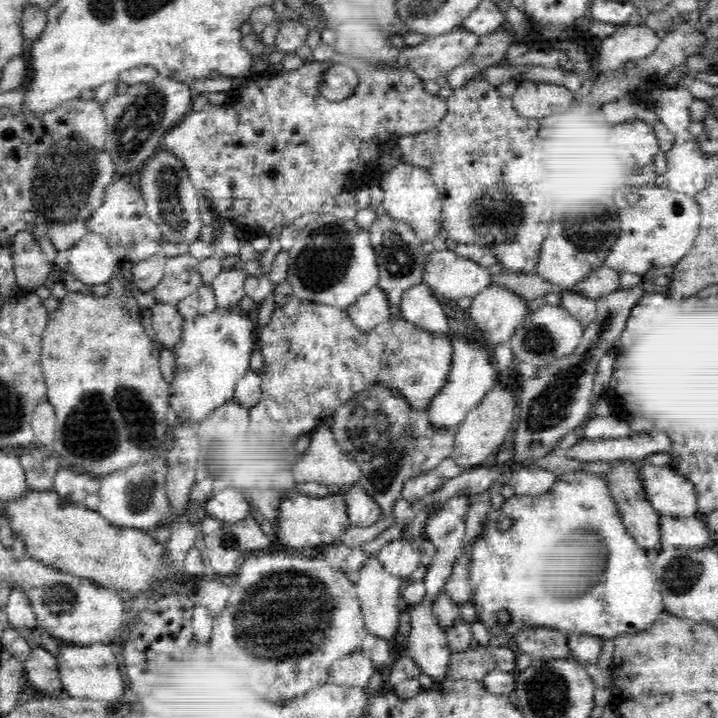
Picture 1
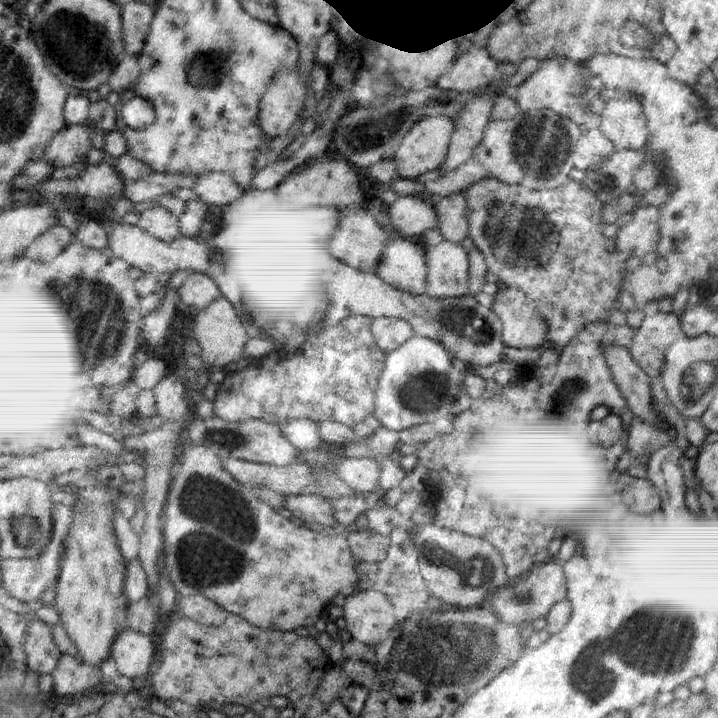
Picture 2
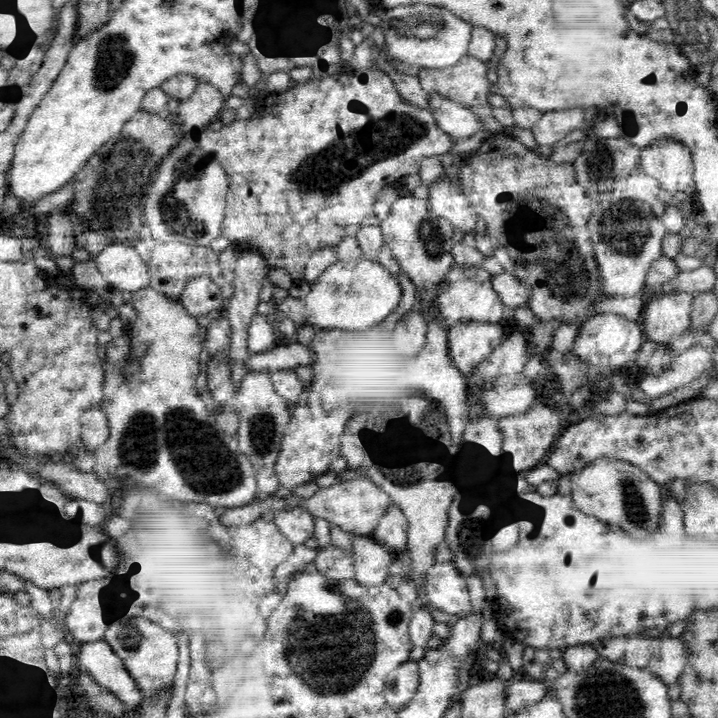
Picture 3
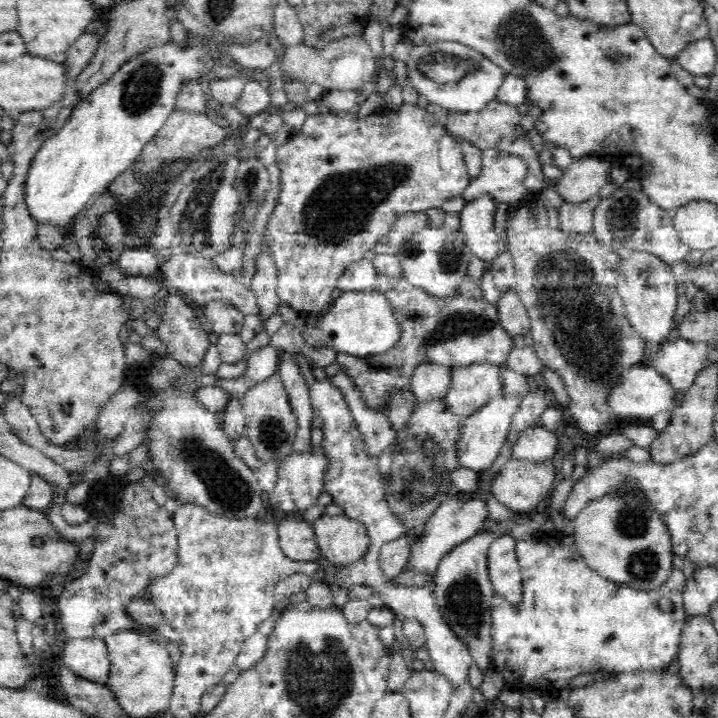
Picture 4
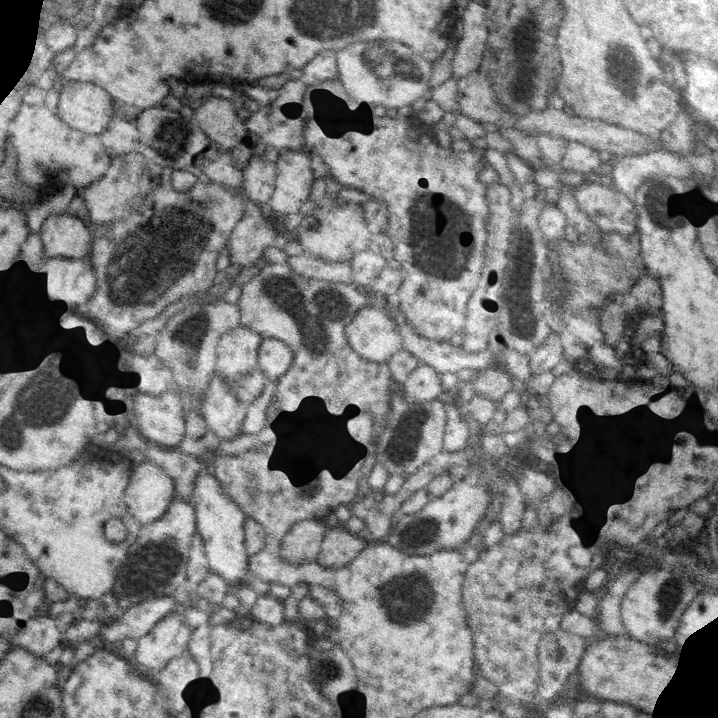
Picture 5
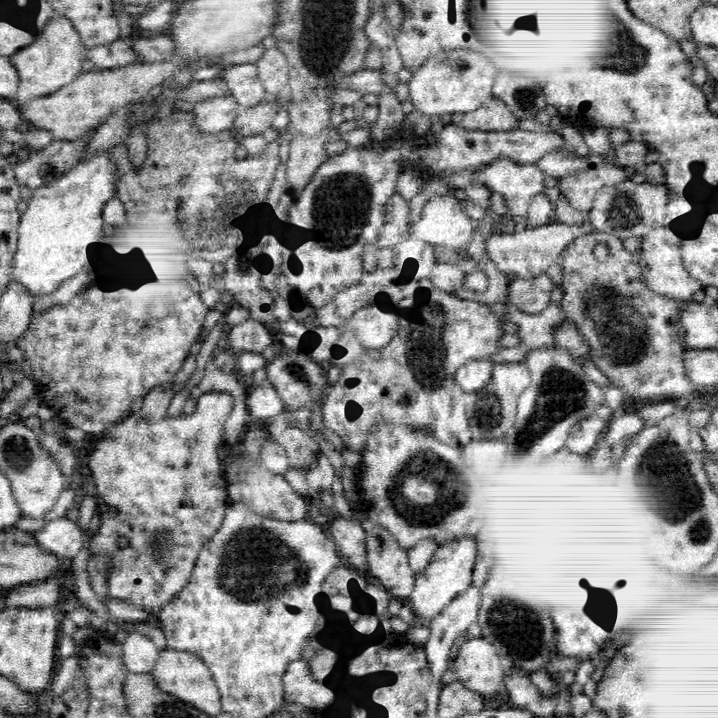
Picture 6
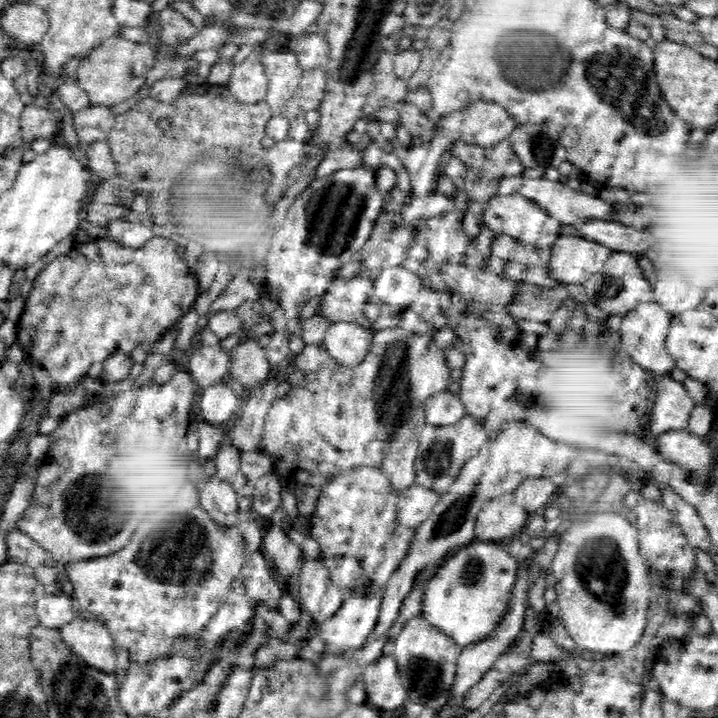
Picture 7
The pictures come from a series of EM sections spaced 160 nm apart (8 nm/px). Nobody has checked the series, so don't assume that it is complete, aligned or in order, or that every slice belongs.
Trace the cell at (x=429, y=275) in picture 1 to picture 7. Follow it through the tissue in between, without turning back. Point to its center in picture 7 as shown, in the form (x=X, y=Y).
(x=343, y=416)

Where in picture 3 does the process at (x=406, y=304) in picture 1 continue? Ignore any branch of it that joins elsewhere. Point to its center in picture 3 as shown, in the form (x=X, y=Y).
(x=472, y=344)

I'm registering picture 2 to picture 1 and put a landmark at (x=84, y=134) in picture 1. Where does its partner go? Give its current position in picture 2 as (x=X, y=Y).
(x=484, y=657)

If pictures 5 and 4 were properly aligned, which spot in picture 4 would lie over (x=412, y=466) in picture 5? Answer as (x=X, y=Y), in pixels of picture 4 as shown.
(x=268, y=437)

